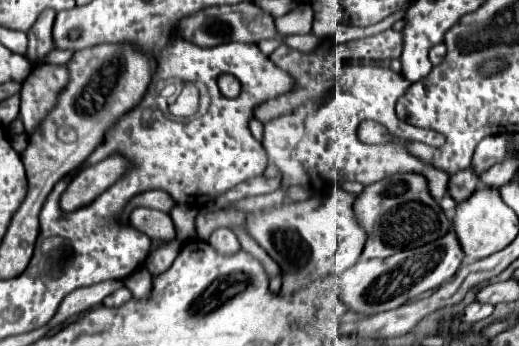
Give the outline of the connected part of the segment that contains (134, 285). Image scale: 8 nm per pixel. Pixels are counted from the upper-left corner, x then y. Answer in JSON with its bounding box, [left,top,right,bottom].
[125,268,152,299]

